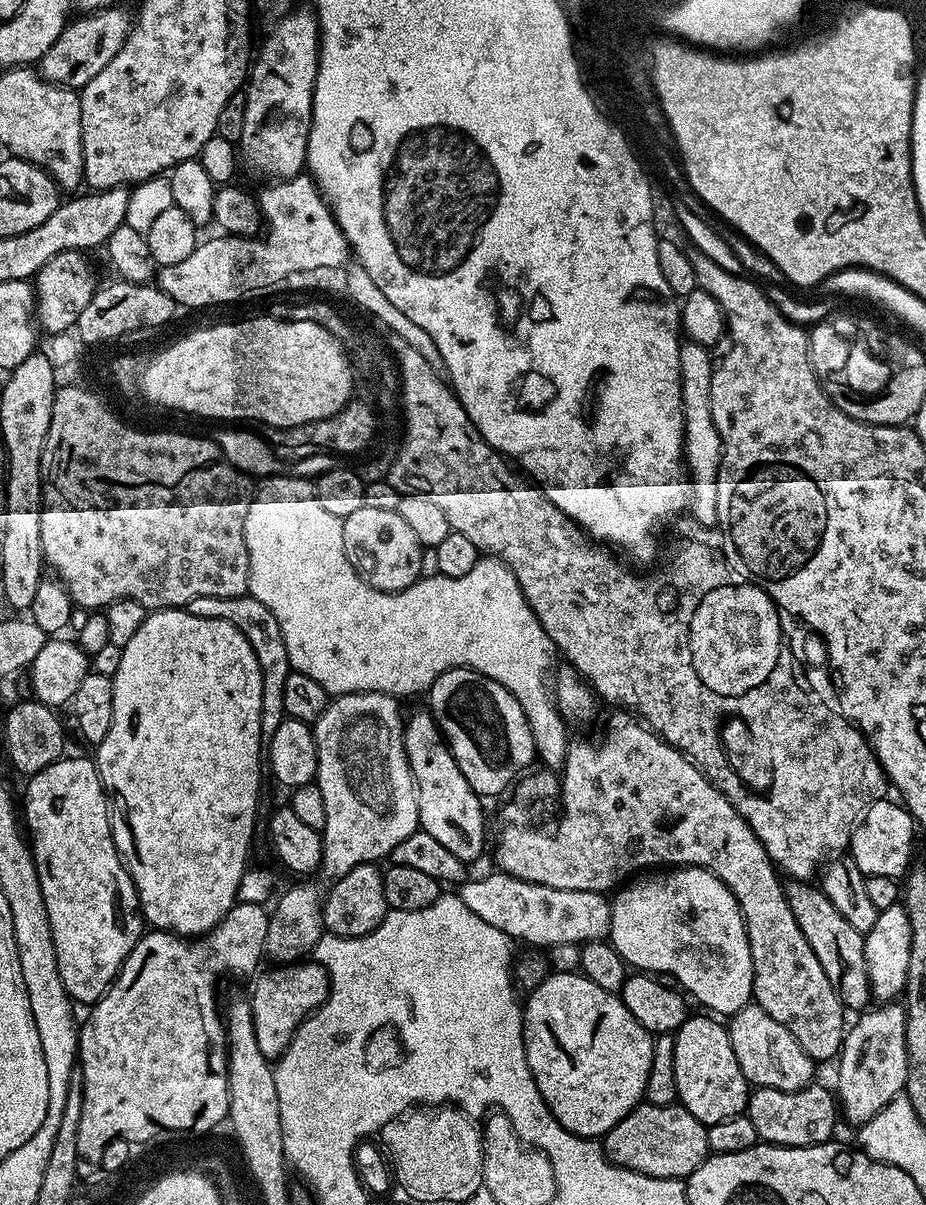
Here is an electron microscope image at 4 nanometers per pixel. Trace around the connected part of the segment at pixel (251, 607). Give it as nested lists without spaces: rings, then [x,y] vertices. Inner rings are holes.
[[[251,594],[239,596],[238,598],[194,598],[186,606],[187,612],[194,614],[198,618],[214,618],[215,620],[225,620],[238,630],[250,642],[254,654],[258,658],[258,666],[262,674],[262,714],[260,715],[260,738],[261,741],[268,741],[282,726],[285,720],[284,707],[282,706],[282,690],[286,687],[286,678],[292,670],[290,654],[286,654],[286,642],[282,638],[282,630],[278,618],[258,602]]]

